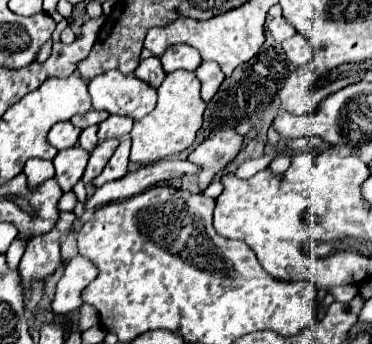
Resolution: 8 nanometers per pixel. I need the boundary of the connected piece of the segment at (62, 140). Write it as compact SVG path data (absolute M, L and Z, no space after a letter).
M62 121L62 123L54 125L48 133L50 145L54 145L58 151L74 147L78 143L78 137L80 137L80 129L74 127L70 121Z

